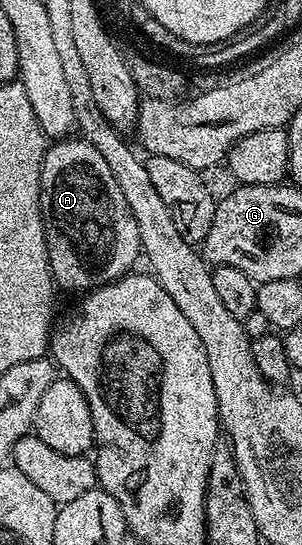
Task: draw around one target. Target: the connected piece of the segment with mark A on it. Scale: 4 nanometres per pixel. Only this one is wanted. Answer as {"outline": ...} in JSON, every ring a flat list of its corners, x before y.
{"outline":[[59,138,52,144,55,145,52,148,50,145,43,153,39,179,39,209,43,215,51,279,60,289,86,294,103,284,120,280,134,269,131,267,135,259,141,256,137,222,129,202,125,202,125,194,121,194,121,186,117,186,117,178,113,178,113,170,109,170,95,144,82,138]]}

